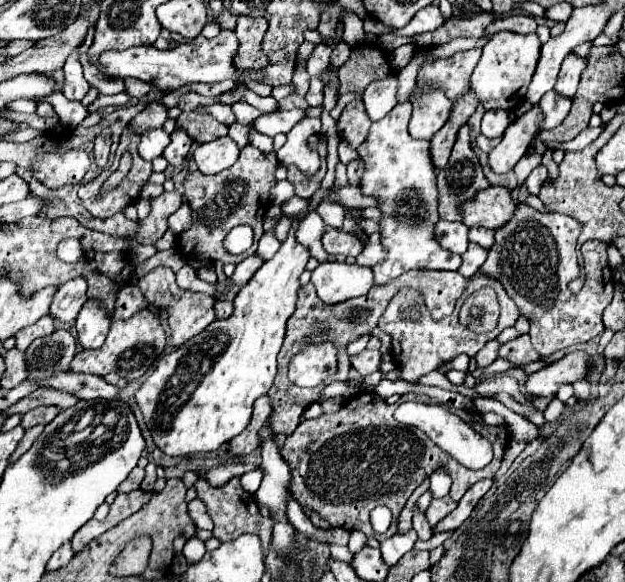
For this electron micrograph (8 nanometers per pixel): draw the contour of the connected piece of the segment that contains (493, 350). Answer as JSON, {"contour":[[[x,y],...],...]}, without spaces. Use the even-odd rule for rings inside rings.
{"contour":[[[496,340],[488,342],[488,344],[476,354],[476,364],[478,364],[478,368],[490,366],[490,364],[498,358],[498,348],[500,348],[500,342],[496,342]]]}

